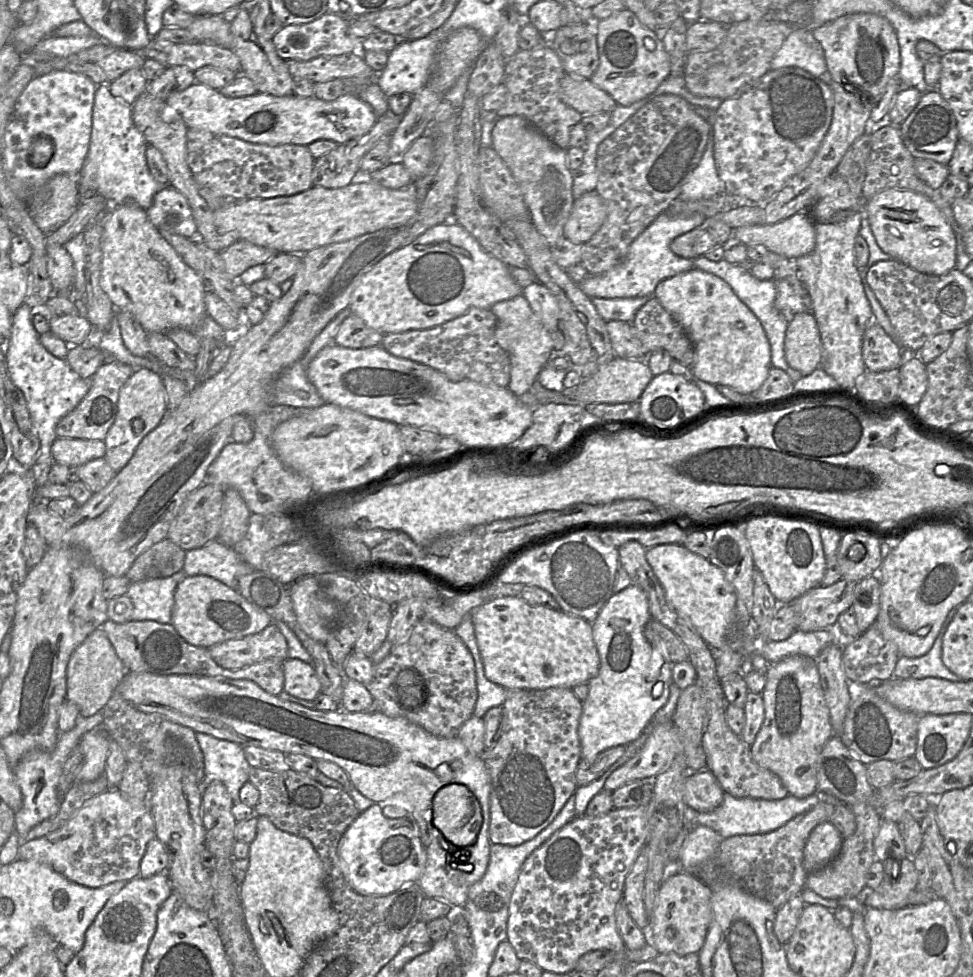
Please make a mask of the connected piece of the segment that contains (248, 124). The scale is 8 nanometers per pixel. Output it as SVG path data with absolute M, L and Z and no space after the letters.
M194 83L187 89L170 95L165 103L181 117L189 129L203 129L213 134L269 146L307 146L316 140L346 144L350 140L358 141L371 130L378 119L370 104L348 93L333 101L324 101L315 96L303 98L292 94L278 97L260 92L231 98L207 85Z

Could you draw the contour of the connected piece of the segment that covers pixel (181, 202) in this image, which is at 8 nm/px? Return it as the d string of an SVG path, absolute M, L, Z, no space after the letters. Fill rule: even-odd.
M166 186L155 194L146 214L159 232L167 231L188 239L195 239L198 235L197 225L186 198L171 186Z

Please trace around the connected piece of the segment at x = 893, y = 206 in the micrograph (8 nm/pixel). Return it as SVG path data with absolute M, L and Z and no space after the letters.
M887 189L874 195L865 204L865 216L883 252L905 265L928 275L943 275L955 268L956 236L953 224L949 223L938 207L925 195L906 189Z

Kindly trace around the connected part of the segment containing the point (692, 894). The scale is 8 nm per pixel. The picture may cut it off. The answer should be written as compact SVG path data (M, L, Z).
M682 871L662 882L649 923L649 942L659 954L698 954L712 920L711 897L711 888L694 873Z

